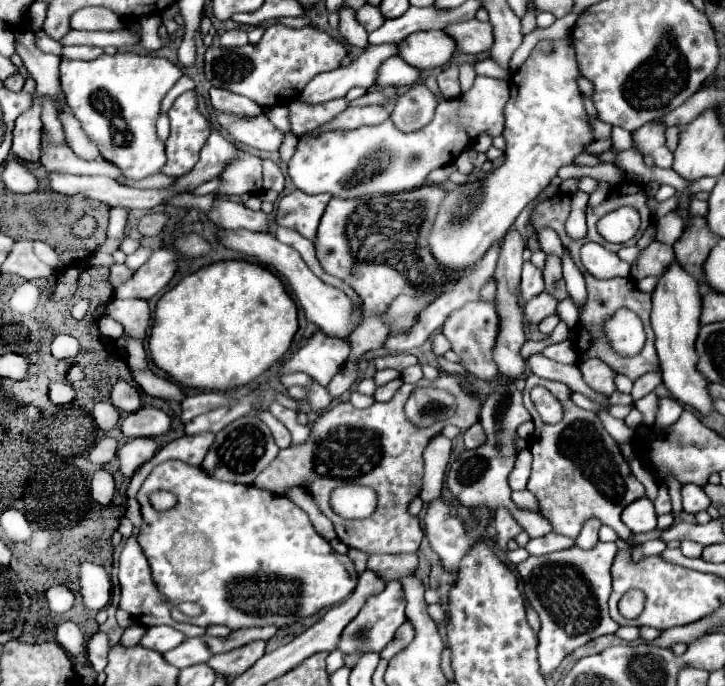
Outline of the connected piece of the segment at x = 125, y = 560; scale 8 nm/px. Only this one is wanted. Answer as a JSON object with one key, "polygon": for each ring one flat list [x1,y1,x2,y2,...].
{"polygon":[[134,536,128,538,122,554,120,554,120,570,118,570,118,580,122,586,122,598,120,598,120,608,126,610,132,618,136,618,136,622,140,622,142,626,156,626,156,624,166,624,172,628,178,628,180,632,184,632,188,638,190,636,204,636,204,628,194,626,194,624,178,624,172,620,170,616,170,602,166,602,166,598,158,592,158,588,154,588,154,580,150,576,150,566,148,560,138,544,138,540]]}

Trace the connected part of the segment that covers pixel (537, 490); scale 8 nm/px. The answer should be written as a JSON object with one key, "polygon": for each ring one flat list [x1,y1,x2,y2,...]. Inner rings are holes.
{"polygon":[[534,374,526,376,524,406,530,410,536,426,530,438,530,452,534,456,534,462,528,490,538,498,540,514,552,522,554,532,576,538,586,520,598,518,602,524,616,530,622,540,632,542,632,532,620,520,620,514,628,504,646,496,646,490,630,472,628,462,624,460,616,440,604,430,602,420,594,412,578,408,570,400,570,390,562,382,542,380],[538,384,546,386,552,394,558,392,556,396,564,404,564,420,560,424,544,424,532,406,530,390]]}

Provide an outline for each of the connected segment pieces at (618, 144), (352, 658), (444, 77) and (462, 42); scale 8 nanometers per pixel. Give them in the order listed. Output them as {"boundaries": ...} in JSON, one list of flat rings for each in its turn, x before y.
{"boundaries":[[[619,126,612,128,611,138,613,147,617,150,627,150,632,147,631,133]],[[396,580,388,582,388,586,382,594,368,598,368,602,358,612,358,616,342,630,342,640,338,642,338,650,344,652,344,666,354,668,354,664,358,662,358,656,362,656,366,652,380,654,382,648,394,638,398,626,406,620,404,608,406,608,406,598,402,596,402,584,398,584]],[[450,66,450,68,444,68,440,74,438,74,438,86,440,86,440,92,444,98,454,98,460,94,460,82,458,82,458,66]],[[476,18,462,24,450,24,450,28,444,28,444,32,450,34,452,40,456,40,456,50,474,56,490,50,494,44,490,22,482,22]]]}

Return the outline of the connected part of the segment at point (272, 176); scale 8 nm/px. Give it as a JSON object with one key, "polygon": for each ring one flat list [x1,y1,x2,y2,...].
{"polygon":[[274,162,263,165,263,187,276,192,282,192,284,189,284,175]]}

